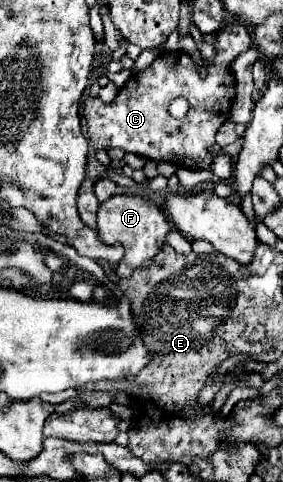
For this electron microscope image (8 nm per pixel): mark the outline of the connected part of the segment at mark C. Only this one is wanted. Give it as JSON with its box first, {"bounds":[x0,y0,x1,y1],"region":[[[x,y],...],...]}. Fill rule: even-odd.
{"bounds":[85,23,253,169],"region":[[[229,23],[217,33],[217,53],[213,63],[207,63],[209,75],[203,79],[199,77],[191,55],[183,51],[159,55],[151,67],[131,75],[131,79],[119,89],[113,103],[105,105],[101,99],[93,97],[85,101],[89,139],[97,149],[121,147],[123,151],[141,155],[145,159],[167,161],[189,169],[209,169],[213,159],[209,147],[215,143],[217,129],[229,119],[235,97],[235,77],[229,65],[239,53],[247,51],[251,43],[253,41],[243,23]],[[177,97],[185,97],[189,101],[189,111],[183,119],[175,119],[167,109]]]}

